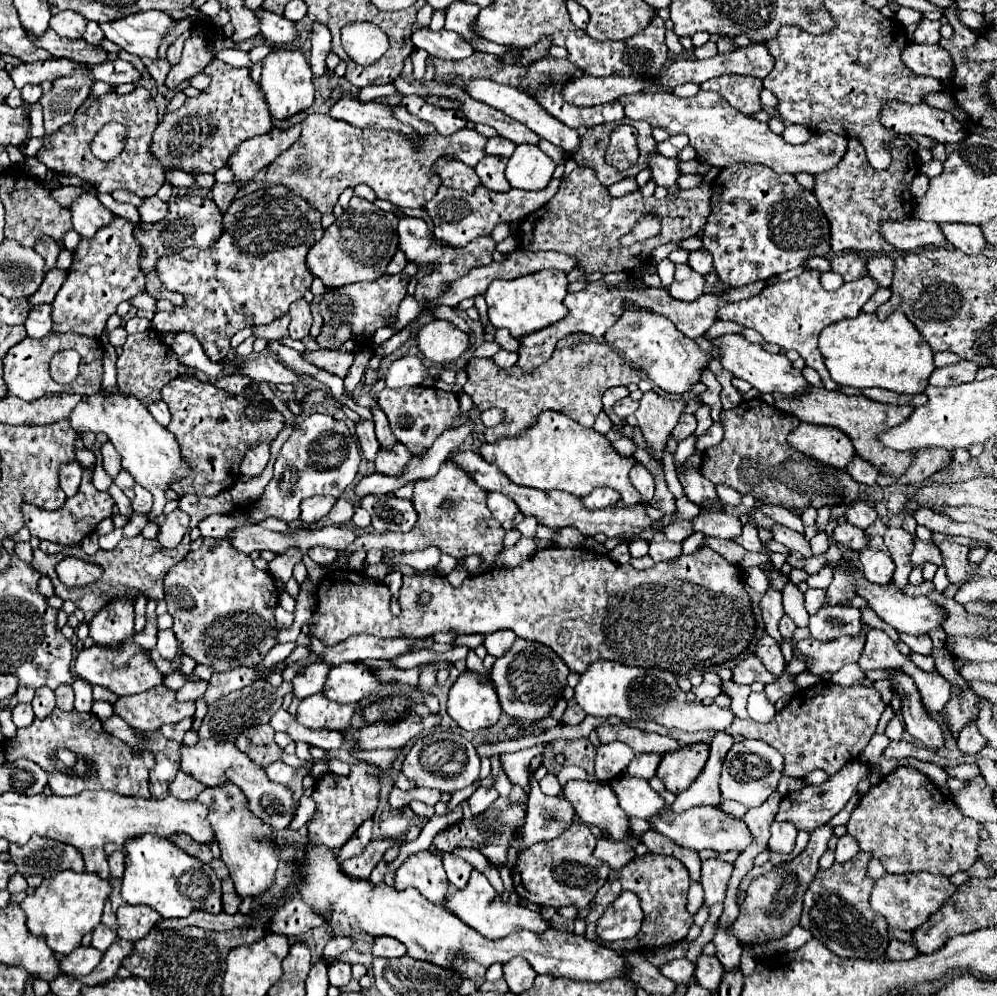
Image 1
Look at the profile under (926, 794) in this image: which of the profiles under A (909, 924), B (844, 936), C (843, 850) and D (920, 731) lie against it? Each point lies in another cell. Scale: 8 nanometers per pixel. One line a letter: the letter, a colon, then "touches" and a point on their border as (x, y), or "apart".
A: touches (917, 872)
B: touches (867, 853)
C: touches (854, 840)
D: apart

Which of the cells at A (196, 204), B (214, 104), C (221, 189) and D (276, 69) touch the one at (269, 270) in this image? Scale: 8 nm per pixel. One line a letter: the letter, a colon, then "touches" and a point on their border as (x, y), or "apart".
A: touches (177, 252)
B: apart
C: touches (229, 206)
D: apart

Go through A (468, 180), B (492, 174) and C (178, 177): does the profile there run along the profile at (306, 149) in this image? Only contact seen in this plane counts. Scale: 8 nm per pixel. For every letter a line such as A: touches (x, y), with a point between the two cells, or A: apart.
A: touches (451, 157)
B: touches (480, 160)
C: apart

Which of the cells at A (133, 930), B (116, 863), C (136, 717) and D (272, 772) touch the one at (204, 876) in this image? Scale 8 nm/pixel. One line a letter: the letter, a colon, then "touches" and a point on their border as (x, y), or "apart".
A: touches (146, 906)
B: touches (124, 864)
C: apart
D: apart

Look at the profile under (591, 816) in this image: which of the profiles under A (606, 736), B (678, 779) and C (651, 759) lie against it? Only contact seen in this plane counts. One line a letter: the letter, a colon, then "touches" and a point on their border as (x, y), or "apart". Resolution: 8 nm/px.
A: apart
B: apart
C: apart

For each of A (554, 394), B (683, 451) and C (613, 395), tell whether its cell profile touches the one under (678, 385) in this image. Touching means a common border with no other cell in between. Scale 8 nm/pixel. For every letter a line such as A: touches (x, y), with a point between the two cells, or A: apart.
A: touches (620, 353)
B: apart
C: apart

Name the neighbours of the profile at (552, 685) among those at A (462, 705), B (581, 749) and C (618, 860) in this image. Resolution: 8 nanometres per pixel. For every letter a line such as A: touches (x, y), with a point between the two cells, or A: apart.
A: touches (495, 692)
B: apart
C: apart

